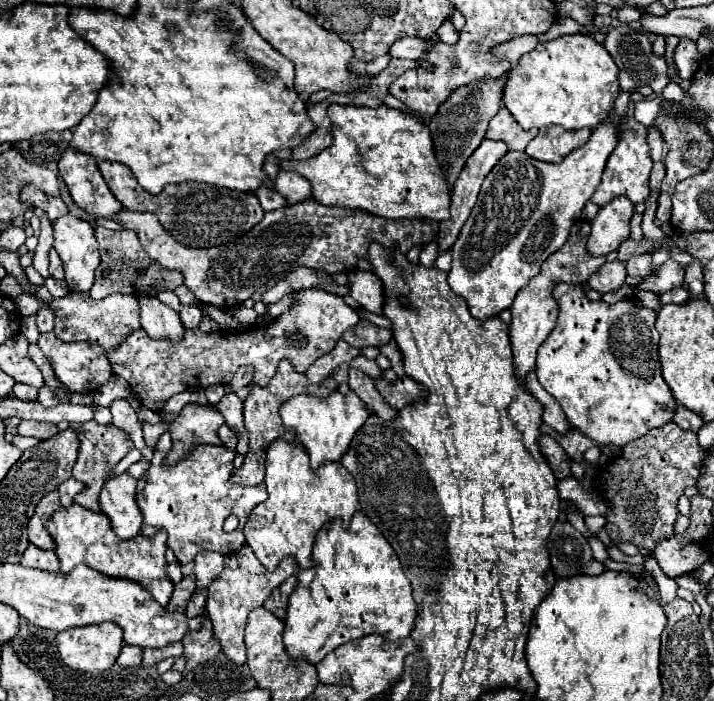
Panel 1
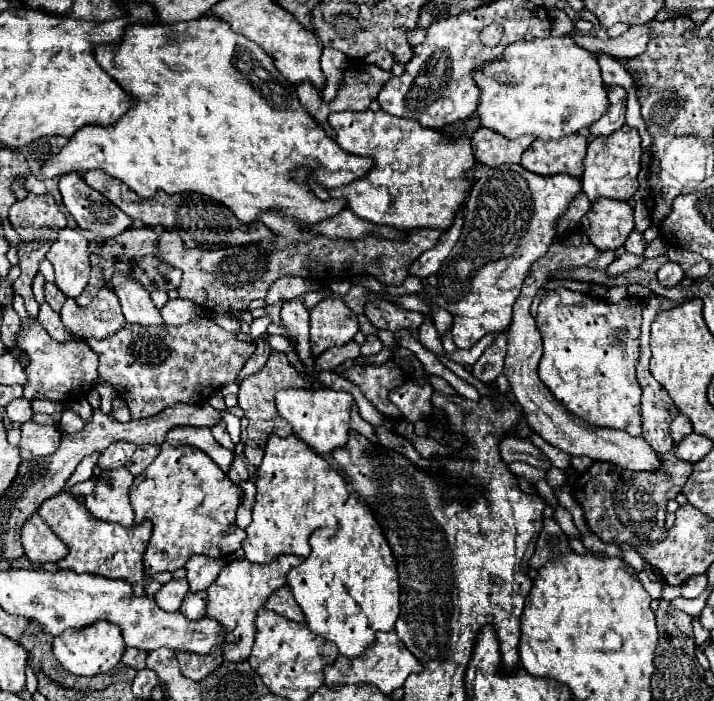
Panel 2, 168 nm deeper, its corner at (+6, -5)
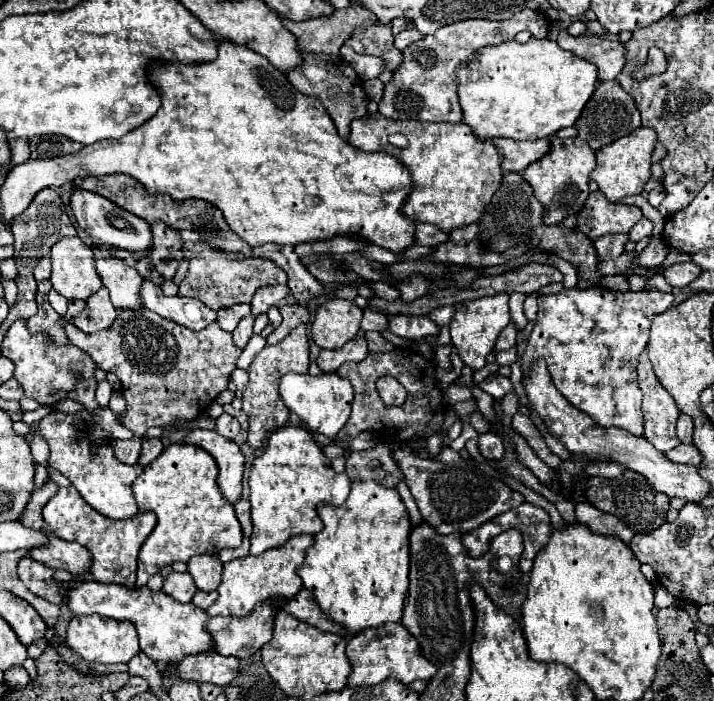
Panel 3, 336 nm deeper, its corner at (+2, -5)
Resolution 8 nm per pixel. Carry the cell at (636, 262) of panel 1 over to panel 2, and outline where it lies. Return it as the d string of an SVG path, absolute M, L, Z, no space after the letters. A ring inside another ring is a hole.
M660 255L660 257L652 257L652 259L646 259L642 265L640 265L640 269L642 271L652 271L652 273L656 273L664 263L668 261L668 257L666 255Z

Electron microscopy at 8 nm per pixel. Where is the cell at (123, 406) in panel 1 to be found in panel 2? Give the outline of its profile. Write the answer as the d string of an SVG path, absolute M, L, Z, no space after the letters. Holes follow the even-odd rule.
M100 382L96 386L96 390L101 396L101 407L102 413L110 415L112 413L112 402L117 397L117 391L107 382Z

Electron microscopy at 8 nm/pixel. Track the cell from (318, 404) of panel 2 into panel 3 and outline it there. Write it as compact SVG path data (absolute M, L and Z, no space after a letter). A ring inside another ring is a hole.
M288 373L280 381L280 395L290 411L294 411L302 421L306 421L314 431L332 439L338 435L338 431L344 427L344 423L350 417L350 411L352 411L350 403L352 403L354 391L350 381L340 377L338 373L320 373L320 375Z

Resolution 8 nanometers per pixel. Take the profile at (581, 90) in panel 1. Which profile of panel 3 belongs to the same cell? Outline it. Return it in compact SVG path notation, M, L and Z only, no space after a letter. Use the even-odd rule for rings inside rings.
M528 39L526 43L506 41L500 45L488 45L474 53L462 67L458 75L458 101L462 107L462 123L472 127L474 135L480 139L508 137L508 139L540 139L550 137L564 127L572 127L580 117L584 105L594 93L598 81L598 69L584 59L578 59L574 53L558 47L550 39Z

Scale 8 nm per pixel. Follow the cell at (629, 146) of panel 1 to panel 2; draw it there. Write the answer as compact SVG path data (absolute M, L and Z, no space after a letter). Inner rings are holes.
M620 127L614 135L596 137L588 145L588 153L584 159L584 175L582 189L586 197L594 203L600 197L630 201L638 191L638 173L640 173L640 135L634 127Z

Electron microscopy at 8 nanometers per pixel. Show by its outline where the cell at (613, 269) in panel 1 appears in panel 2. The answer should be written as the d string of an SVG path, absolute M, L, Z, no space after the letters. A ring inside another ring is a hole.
M624 253L622 257L618 257L618 259L614 259L614 261L610 263L610 267L606 269L606 273L608 273L608 277L618 277L618 275L622 275L622 273L626 273L626 271L638 267L642 261L644 261L644 257Z

